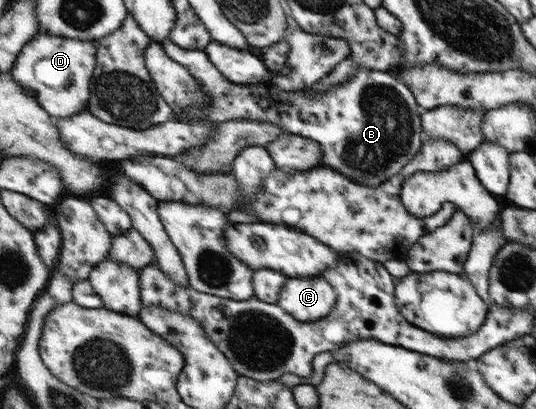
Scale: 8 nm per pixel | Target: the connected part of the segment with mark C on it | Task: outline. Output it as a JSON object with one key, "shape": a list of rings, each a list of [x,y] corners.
{"shape":[[[324,277],[289,278],[279,292],[277,306],[296,320],[314,323],[329,316],[339,302],[339,294]]]}

